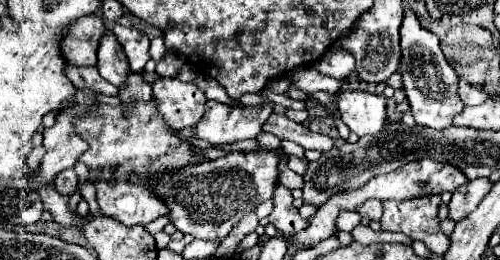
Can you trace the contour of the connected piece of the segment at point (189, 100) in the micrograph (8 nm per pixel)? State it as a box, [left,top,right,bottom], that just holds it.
[153,79,207,129]

